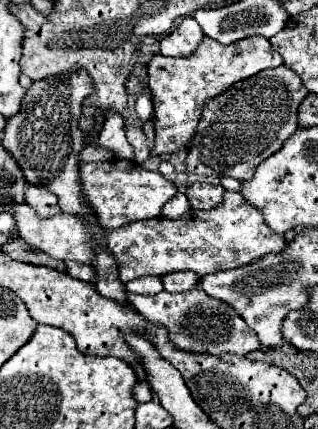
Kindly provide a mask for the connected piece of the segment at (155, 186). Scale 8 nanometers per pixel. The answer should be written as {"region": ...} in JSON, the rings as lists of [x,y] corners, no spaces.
{"region":[[[131,160],[89,162],[81,166],[81,196],[95,212],[101,226],[121,228],[133,220],[149,220],[161,216],[161,208],[177,194],[177,186],[159,172],[149,172]]]}

